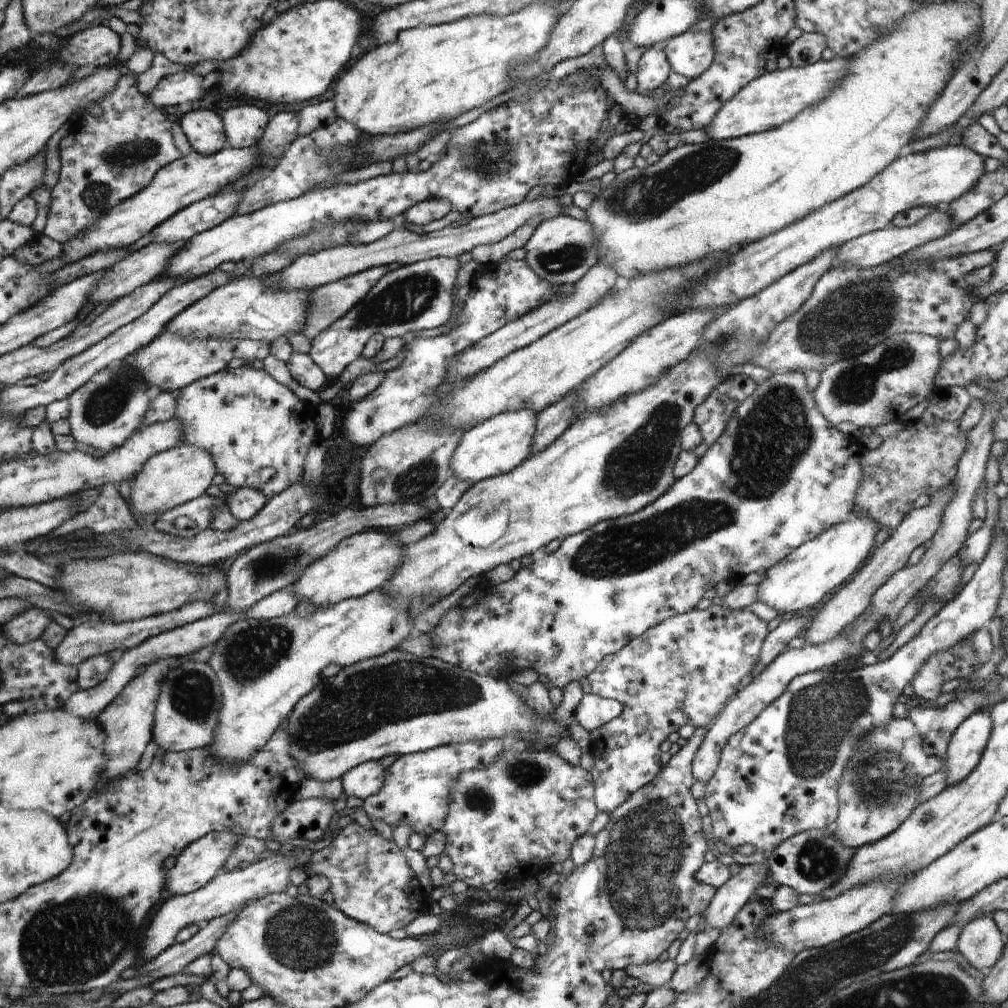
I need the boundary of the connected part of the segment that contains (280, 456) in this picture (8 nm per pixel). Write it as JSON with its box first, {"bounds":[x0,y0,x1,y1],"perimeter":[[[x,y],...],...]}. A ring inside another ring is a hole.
{"bounds":[173,365,319,499],"perimeter":[[[246,365],[231,369],[226,366],[224,370],[194,381],[177,393],[173,418],[184,425],[182,444],[194,445],[212,454],[217,473],[224,476],[225,482],[234,488],[248,487],[263,492],[267,499],[271,499],[304,478],[306,455],[319,438],[318,426],[314,424],[317,407],[312,407],[310,402],[298,398],[287,386],[276,382],[266,369],[255,370]],[[264,468],[274,468],[274,476],[270,480],[260,480],[260,472]]]}

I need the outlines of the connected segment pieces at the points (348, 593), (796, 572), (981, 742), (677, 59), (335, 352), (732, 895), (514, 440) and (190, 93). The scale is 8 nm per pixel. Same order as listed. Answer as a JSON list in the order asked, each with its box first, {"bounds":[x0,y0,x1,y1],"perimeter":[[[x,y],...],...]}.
[{"bounds":[291,529,404,609],"perimeter":[[[369,529],[342,539],[336,548],[306,567],[299,579],[293,582],[291,586],[297,602],[310,602],[317,608],[325,609],[344,599],[358,598],[385,586],[400,570],[401,560],[404,559],[404,545],[386,538],[387,532]]]},{"bounds":[756,516,877,617],"perimeter":[[[856,516],[831,526],[765,571],[765,579],[757,585],[756,601],[775,608],[784,617],[799,614],[808,608],[820,607],[870,558],[877,533],[877,524],[873,520]]]},{"bounds":[945,711,992,785],"perimeter":[[[976,711],[953,732],[945,764],[949,785],[961,783],[976,768],[989,741],[992,723],[990,712]]]},{"bounds":[661,31,715,80],"perimeter":[[[710,31],[683,32],[669,38],[661,48],[672,72],[690,80],[697,79],[712,64],[715,53]]]},{"bounds":[310,257,460,380],"perimeter":[[[434,257],[409,265],[401,265],[378,280],[376,286],[359,300],[342,319],[311,340],[310,358],[332,380],[340,377],[348,364],[361,357],[365,344],[380,333],[384,338],[402,336],[425,328],[444,326],[454,310],[452,288],[460,270],[458,257]]]},{"bounds":[704,863,767,929],"perimeter":[[[756,863],[735,868],[732,876],[715,892],[710,904],[706,907],[704,914],[704,928],[720,929],[726,928],[734,922],[738,911],[750,900],[750,896],[756,893],[756,889],[766,884],[767,863]]]},{"bounds":[451,409,537,485],"perimeter":[[[522,409],[493,416],[484,423],[478,423],[476,427],[468,428],[452,456],[451,475],[473,485],[481,480],[513,471],[514,467],[520,466],[532,454],[537,432],[536,424],[536,413],[530,409]]]},{"bounds":[146,71,208,108],"perimeter":[[[180,71],[161,78],[146,96],[158,108],[180,106],[182,102],[198,102],[208,88],[207,81],[208,78]]]}]

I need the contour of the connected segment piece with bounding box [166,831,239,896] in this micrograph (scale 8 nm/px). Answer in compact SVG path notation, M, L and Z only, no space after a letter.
M212 831L208 835L201 836L196 842L190 843L181 854L176 856L176 862L169 870L168 883L166 883L167 896L185 895L198 891L212 882L225 864L238 837L228 831Z

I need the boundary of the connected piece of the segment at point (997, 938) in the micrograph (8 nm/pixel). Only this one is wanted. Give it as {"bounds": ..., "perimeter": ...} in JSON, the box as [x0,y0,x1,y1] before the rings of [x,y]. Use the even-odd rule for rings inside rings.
{"bounds":[956,915,1006,971],"perimeter":[[[984,915],[963,926],[956,951],[964,956],[969,966],[981,971],[990,969],[1006,950],[1006,940],[991,915]]]}

